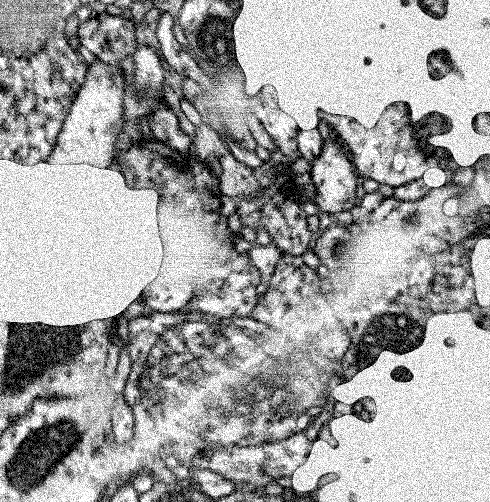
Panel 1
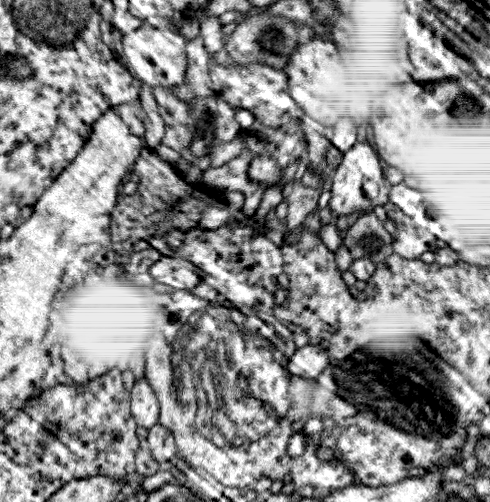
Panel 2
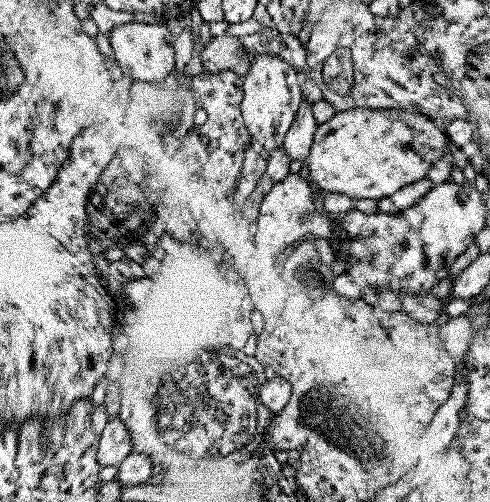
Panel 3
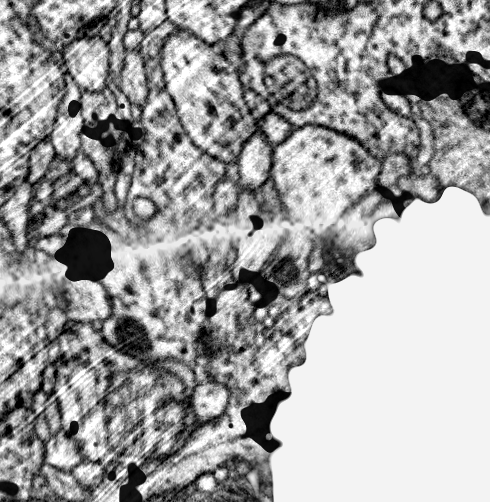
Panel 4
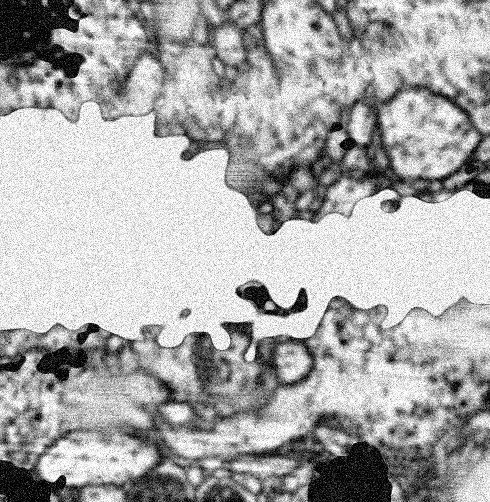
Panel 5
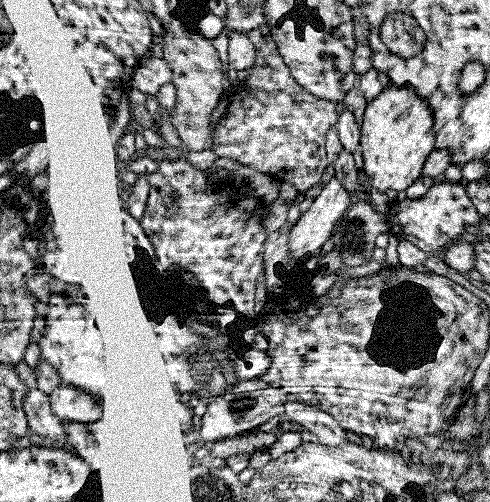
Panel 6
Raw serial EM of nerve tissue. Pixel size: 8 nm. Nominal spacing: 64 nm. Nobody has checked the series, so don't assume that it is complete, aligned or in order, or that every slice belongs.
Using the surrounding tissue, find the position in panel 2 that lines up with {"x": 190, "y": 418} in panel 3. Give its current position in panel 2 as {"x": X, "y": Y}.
{"x": 210, "y": 391}

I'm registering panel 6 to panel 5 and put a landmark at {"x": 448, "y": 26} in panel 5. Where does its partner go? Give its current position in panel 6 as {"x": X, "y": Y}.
{"x": 466, "y": 7}

